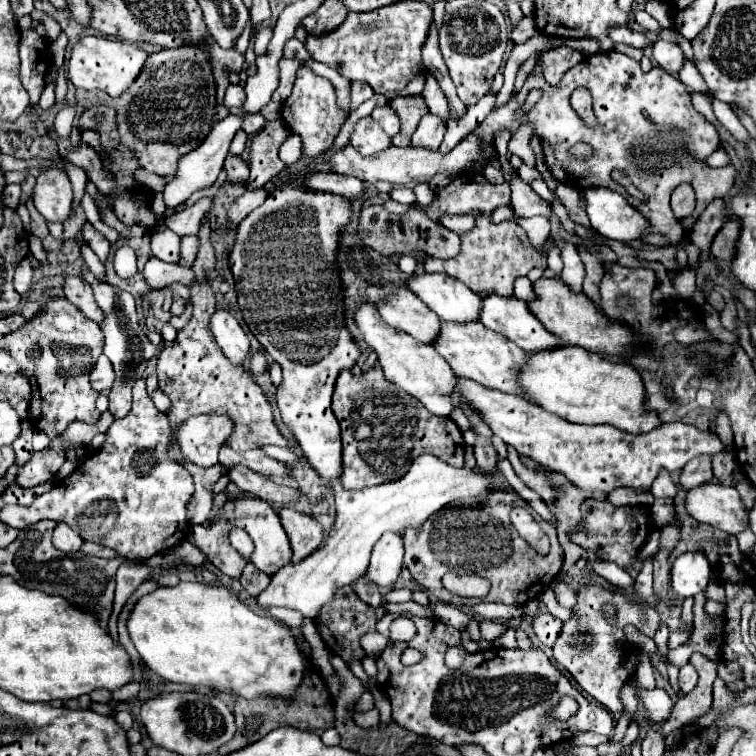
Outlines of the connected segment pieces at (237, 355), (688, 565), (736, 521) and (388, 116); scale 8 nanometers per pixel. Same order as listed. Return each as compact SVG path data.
M216 308L216 312L210 316L210 330L224 354L232 362L242 366L248 358L250 342L246 338L246 332L240 328L238 320L228 310Z
M684 552L672 564L672 572L670 572L672 590L680 598L696 596L698 592L706 590L710 572L712 566L704 552Z
M706 482L706 484L700 484L692 490L688 490L686 494L686 502L684 502L688 514L698 520L698 522L704 522L704 524L712 524L728 534L738 534L742 532L744 528L748 528L748 514L746 514L746 506L740 502L740 496L736 492L734 486L724 486L724 484L712 484L712 482Z
M388 104L374 108L372 118L382 126L382 130L384 130L388 136L396 136L396 134L398 134L398 130L400 130L400 120L398 120L396 112L394 112Z

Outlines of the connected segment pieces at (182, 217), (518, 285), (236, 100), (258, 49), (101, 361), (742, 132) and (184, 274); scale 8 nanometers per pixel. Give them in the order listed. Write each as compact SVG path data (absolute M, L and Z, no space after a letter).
M203 197L202 200L198 200L194 206L190 206L188 210L184 212L178 212L174 216L168 216L166 218L166 226L176 232L180 238L184 236L190 236L190 234L196 234L196 226L200 224L200 218L204 216L204 210L208 210L212 206L211 197Z
M518 276L514 280L514 296L520 300L532 300L534 292L532 292L532 282L526 276Z
M230 84L228 90L226 90L226 96L224 96L224 106L230 110L230 108L242 108L246 102L246 94L244 94L244 88L240 84Z
M266 26L266 28L260 28L260 30L258 30L258 34L256 34L256 38L254 38L254 52L256 52L256 56L266 54L270 38L272 38L272 28Z
M100 356L90 374L92 388L98 393L107 392L111 389L111 384L114 384L114 380L116 380L116 374L114 374L112 362L108 362L108 358Z
M714 98L714 100L712 100L712 106L714 106L716 118L722 122L722 126L724 126L736 140L740 140L740 142L748 142L748 140L750 140L748 130L742 126L740 118L736 116L736 112L732 110L730 104L724 104L724 102L720 102L720 100Z
M152 256L144 266L144 280L152 288L164 288L172 282L180 282L180 284L188 286L190 282L194 282L194 272L192 272L192 268L182 268L178 264L168 264L168 262Z

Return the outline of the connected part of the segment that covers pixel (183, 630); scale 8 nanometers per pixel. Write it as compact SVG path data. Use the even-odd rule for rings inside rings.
M204 582L160 586L134 604L126 620L126 628L146 668L168 682L208 686L220 692L234 692L248 700L256 696L290 698L304 672L304 654L290 630L272 616L260 616L246 608L226 586L210 586Z

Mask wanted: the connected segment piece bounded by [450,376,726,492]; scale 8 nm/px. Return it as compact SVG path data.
M456 378L454 390L450 394L454 406L468 404L480 418L490 426L490 430L500 436L506 444L514 446L518 454L530 456L542 466L562 472L572 484L584 490L604 490L612 492L618 486L630 488L650 488L660 468L668 472L682 470L688 460L700 454L716 454L726 450L716 434L700 432L694 426L682 422L670 422L654 428L648 434L628 434L610 424L578 426L556 414L540 410L540 406L524 400L522 396L504 394L500 390L482 386L470 378Z

